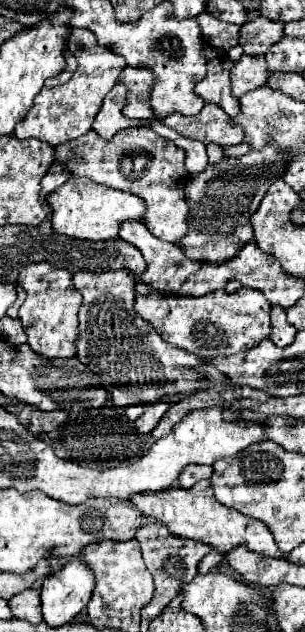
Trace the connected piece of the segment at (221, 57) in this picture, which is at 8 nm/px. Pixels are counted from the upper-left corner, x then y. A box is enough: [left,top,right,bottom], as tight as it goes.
[195,45,239,117]

